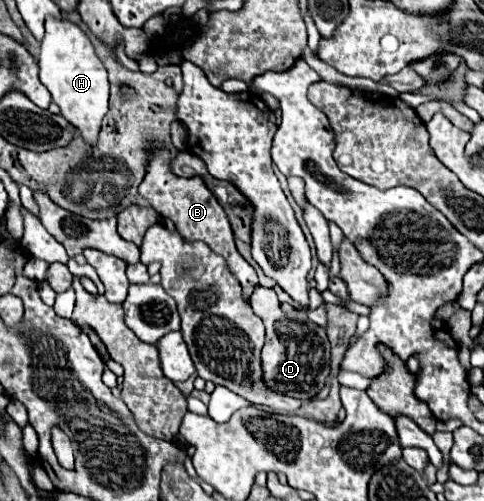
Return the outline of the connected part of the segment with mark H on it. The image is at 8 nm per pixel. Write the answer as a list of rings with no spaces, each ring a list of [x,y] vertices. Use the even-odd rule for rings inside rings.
[[[45,18],[45,36],[39,52],[39,78],[51,92],[53,102],[61,108],[61,116],[67,118],[87,142],[95,142],[101,120],[107,114],[109,102],[109,80],[107,70],[97,58],[87,34],[65,18]]]

